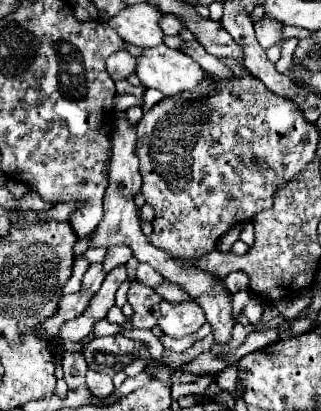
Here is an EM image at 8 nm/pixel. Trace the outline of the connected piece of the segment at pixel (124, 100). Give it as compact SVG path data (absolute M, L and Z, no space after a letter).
M116 94L113 100L113 109L117 112L126 111L129 107L139 103L140 100L133 95Z

